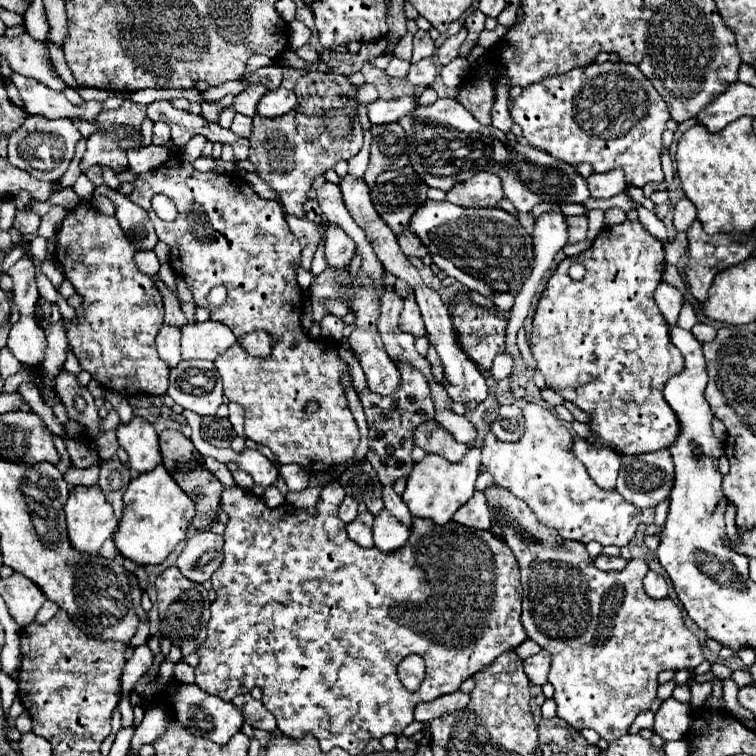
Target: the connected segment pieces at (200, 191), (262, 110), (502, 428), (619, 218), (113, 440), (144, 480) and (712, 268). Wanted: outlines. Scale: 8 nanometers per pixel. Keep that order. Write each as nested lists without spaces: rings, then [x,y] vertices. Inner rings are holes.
[[[176,154],[170,156],[170,160],[160,168],[140,174],[134,182],[134,192],[130,194],[130,200],[148,212],[158,238],[170,248],[170,264],[174,272],[182,276],[182,280],[190,288],[196,306],[204,306],[210,310],[210,320],[226,324],[236,338],[242,338],[244,334],[254,330],[266,330],[276,340],[276,348],[264,360],[250,356],[236,342],[214,362],[224,382],[224,396],[246,410],[246,436],[254,442],[268,446],[278,456],[280,464],[294,462],[308,472],[326,472],[326,468],[334,468],[336,464],[352,458],[360,442],[360,432],[352,418],[352,412],[348,410],[340,384],[342,372],[350,372],[350,368],[340,360],[336,342],[328,344],[326,340],[312,340],[300,328],[302,290],[296,282],[296,268],[300,266],[302,246],[290,232],[280,204],[260,198],[242,178],[216,172],[198,172],[190,164],[180,162]],[[154,194],[164,194],[176,204],[178,218],[174,222],[164,222],[156,216],[150,204]],[[214,286],[226,286],[228,290],[228,298],[222,306],[212,306],[206,300],[208,292]],[[312,400],[318,402],[318,410],[306,414],[306,406]]]
[[[286,88],[268,90],[256,106],[256,112],[264,118],[276,118],[290,112],[296,106],[296,94]]]
[[[516,404],[500,406],[500,414],[492,424],[492,432],[502,442],[516,442],[524,434],[524,416]]]
[[[622,208],[606,210],[606,216],[604,216],[606,226],[616,226],[616,224],[622,224],[622,222],[626,222],[626,212]]]
[[[116,428],[110,430],[108,434],[98,436],[98,454],[100,458],[112,458],[118,450],[118,438],[116,438]]]
[[[160,464],[156,470],[138,474],[126,488],[124,494],[124,514],[114,534],[114,544],[124,558],[140,566],[162,564],[166,556],[176,548],[178,542],[186,538],[186,528],[194,516],[192,500],[180,490],[180,486],[168,476],[166,468]]]
[[[694,220],[692,228],[688,228],[688,254],[690,254],[690,258],[684,268],[686,284],[690,286],[692,296],[696,300],[704,300],[704,296],[708,294],[708,290],[714,282],[714,276],[728,266],[736,266],[736,264],[744,262],[748,256],[752,256],[752,252],[754,252],[754,238],[748,238],[746,244],[736,244],[736,242],[732,242],[730,236],[724,236],[724,234],[708,236],[702,230],[702,224],[698,220]]]

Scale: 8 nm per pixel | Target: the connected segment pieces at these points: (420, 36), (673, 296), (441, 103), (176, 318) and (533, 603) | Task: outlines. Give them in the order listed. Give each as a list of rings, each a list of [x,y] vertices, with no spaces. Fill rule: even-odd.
[[[418,30],[414,34],[414,52],[412,52],[412,62],[420,62],[422,58],[428,58],[428,56],[434,56],[434,40],[430,38],[428,32],[424,30]]]
[[[660,282],[660,286],[656,288],[656,304],[658,304],[658,308],[664,314],[668,324],[676,324],[682,302],[684,302],[684,298],[682,298],[682,292],[678,288]]]
[[[442,98],[432,106],[418,106],[412,116],[406,116],[398,124],[408,136],[410,164],[430,188],[448,192],[456,184],[468,180],[472,174],[486,170],[502,178],[504,194],[518,212],[530,212],[532,206],[542,202],[582,204],[586,198],[590,198],[588,184],[574,170],[574,166],[532,146],[506,140],[504,132],[496,130],[494,126],[480,124],[458,100]],[[454,160],[460,160],[460,164],[452,164]]]
[[[160,278],[156,280],[156,286],[158,286],[158,290],[160,290],[162,298],[164,298],[164,310],[166,310],[166,314],[164,314],[164,322],[182,328],[188,320],[184,318],[184,314],[182,314],[182,310],[180,310],[180,304],[178,304],[176,294],[174,294],[174,292],[172,292]]]
[[[490,486],[484,494],[494,508],[498,524],[502,524],[506,544],[520,564],[524,588],[522,626],[530,640],[552,654],[548,682],[556,690],[554,700],[558,716],[576,730],[592,728],[606,742],[618,740],[628,734],[630,724],[640,712],[650,710],[650,704],[656,698],[660,672],[682,668],[694,670],[704,660],[700,640],[684,626],[682,612],[670,598],[652,600],[644,592],[642,580],[648,572],[644,560],[630,560],[622,572],[602,572],[594,566],[594,560],[582,542],[564,540],[556,530],[540,524],[528,504],[512,496],[512,492],[500,486]]]

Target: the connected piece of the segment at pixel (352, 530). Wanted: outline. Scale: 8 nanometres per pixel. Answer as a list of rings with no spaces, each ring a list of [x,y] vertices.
[[[366,510],[366,512],[358,514],[356,520],[346,524],[346,532],[348,532],[350,540],[354,540],[358,546],[372,548],[374,546],[374,542],[372,542],[372,520],[374,520],[374,516]]]

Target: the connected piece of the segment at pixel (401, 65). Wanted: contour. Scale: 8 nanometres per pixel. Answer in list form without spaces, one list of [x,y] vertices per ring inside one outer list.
[[[392,58],[390,64],[388,64],[388,68],[386,68],[386,74],[392,76],[392,78],[406,78],[408,68],[410,68],[410,62],[400,60],[400,58]]]

